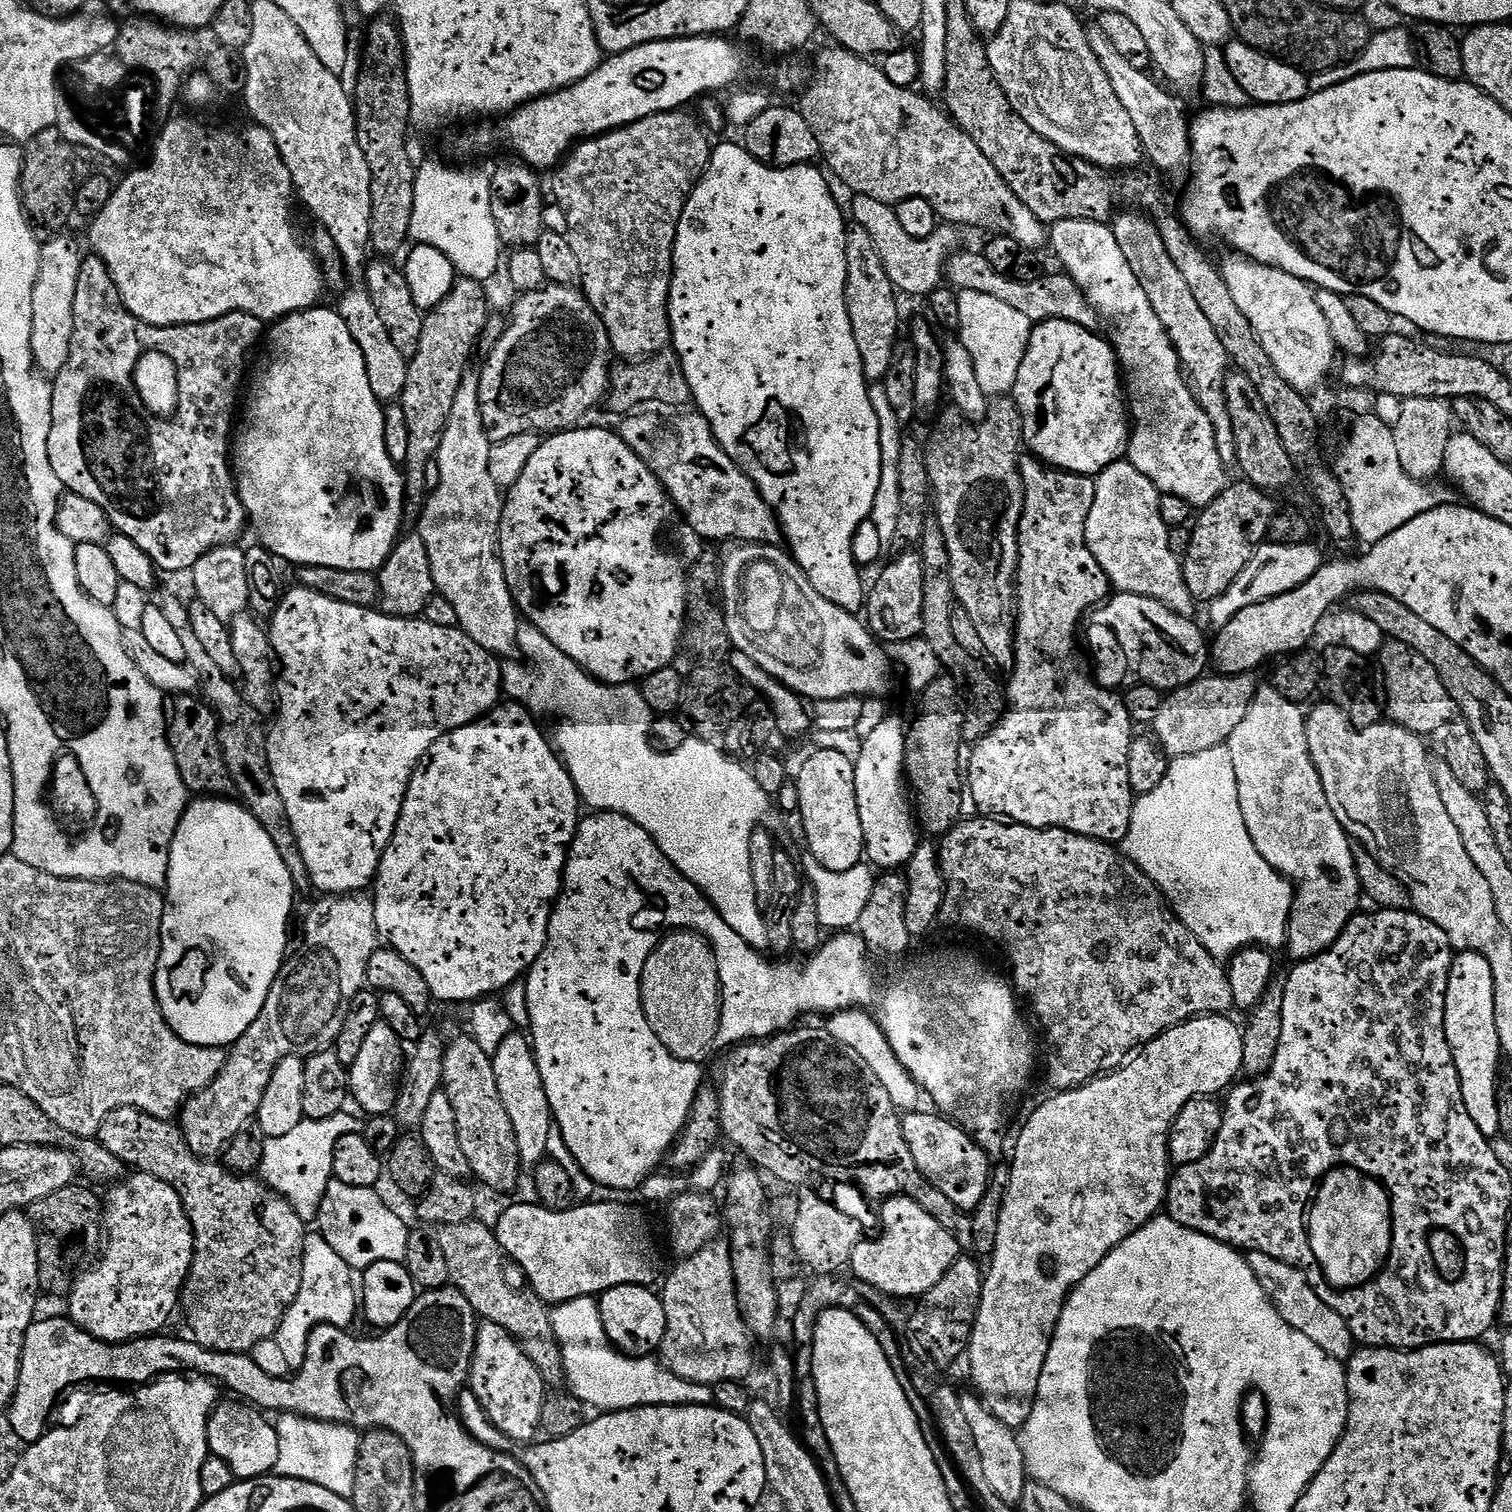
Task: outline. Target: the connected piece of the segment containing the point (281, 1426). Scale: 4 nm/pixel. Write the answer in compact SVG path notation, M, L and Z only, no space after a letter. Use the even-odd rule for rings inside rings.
M284 1414L275 1421L278 1434L278 1462L275 1475L305 1480L314 1486L326 1486L326 1490L334 1490L339 1496L352 1497L354 1494L354 1474L358 1462L361 1433L349 1428L346 1424L327 1424L321 1420L311 1420L308 1416Z

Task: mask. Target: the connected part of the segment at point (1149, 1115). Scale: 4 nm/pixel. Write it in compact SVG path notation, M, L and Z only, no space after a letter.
M1209 1014L1197 1016L1194 1020L1187 1020L1184 1024L1174 1026L1163 1032L1158 1038L1144 1045L1125 1063L1114 1072L1098 1076L1089 1084L1081 1088L1071 1088L1069 1092L1052 1094L1045 1104L1040 1104L1032 1112L1032 1117L1024 1124L1020 1137L1016 1140L1016 1153L1010 1163L1010 1182L1004 1195L1004 1204L1000 1207L1000 1221L998 1222L998 1242L990 1257L984 1277L984 1289L980 1299L980 1309L976 1315L976 1321L972 1327L972 1336L968 1339L968 1372L972 1375L972 1384L975 1395L980 1401L1002 1422L1006 1427L1019 1430L1030 1418L1036 1401L1038 1382L1042 1378L1042 1366L1046 1366L1046 1358L1050 1354L1052 1335L1056 1333L1058 1322L1062 1318L1064 1304L1068 1301L1068 1295L1082 1283L1086 1274L1094 1270L1102 1261L1114 1251L1126 1238L1130 1238L1146 1222L1153 1220L1165 1207L1168 1198L1168 1182L1170 1179L1170 1161L1168 1159L1168 1135L1172 1129L1174 1118L1192 1100L1212 1098L1224 1087L1227 1089L1242 1072L1242 1038L1244 1033L1241 1025L1228 1020L1224 1014Z

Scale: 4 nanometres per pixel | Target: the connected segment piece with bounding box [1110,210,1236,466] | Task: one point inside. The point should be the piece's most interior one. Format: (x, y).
(1205, 362)

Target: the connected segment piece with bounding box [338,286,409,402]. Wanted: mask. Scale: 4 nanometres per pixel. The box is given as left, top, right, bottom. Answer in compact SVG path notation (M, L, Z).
M349 287L343 293L345 296L341 298L340 304L338 303L338 311L346 326L350 326L350 334L354 336L354 342L358 342L362 358L366 358L366 378L370 378L370 390L374 390L374 394L381 402L399 401L406 386L409 357L398 354L382 317L374 306L374 298L370 298L367 287L359 287L352 289Z

